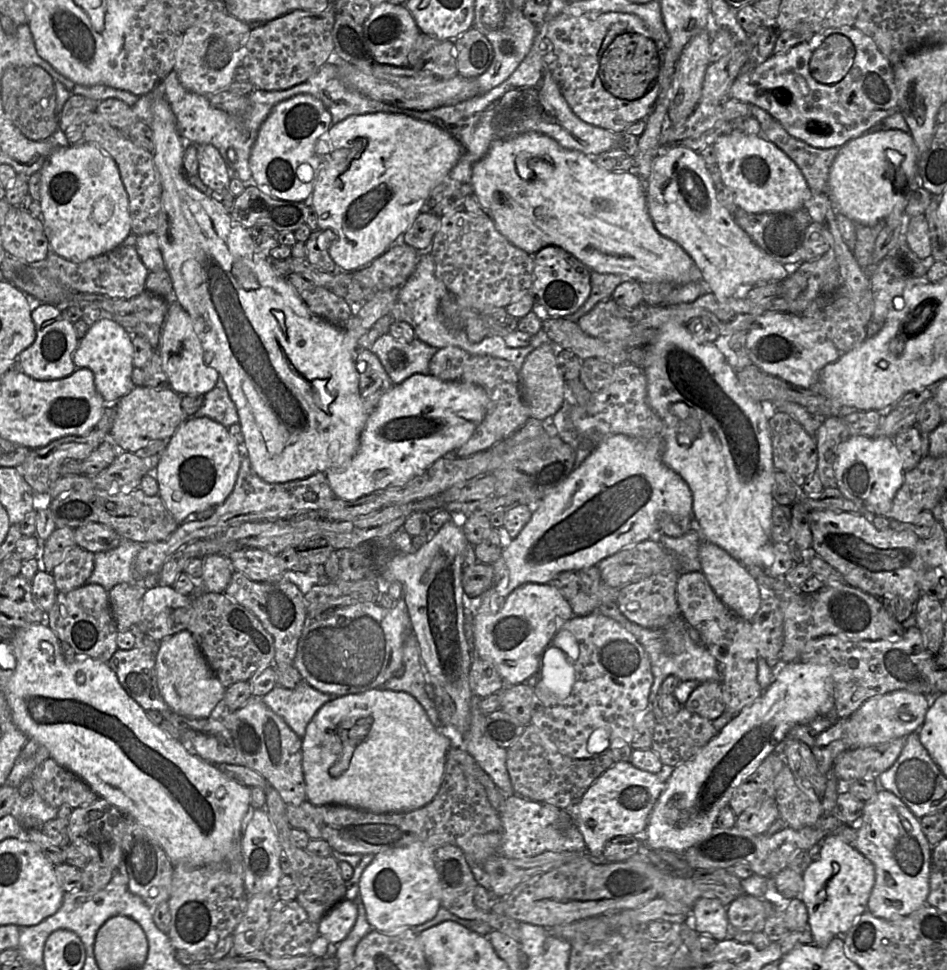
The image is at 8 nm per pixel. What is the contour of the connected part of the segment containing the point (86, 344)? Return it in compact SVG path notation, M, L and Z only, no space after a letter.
M102 311L101 319L89 327L86 335L79 340L73 361L77 368L88 368L93 372L96 390L107 404L117 403L136 387L132 382L132 336L107 311Z

